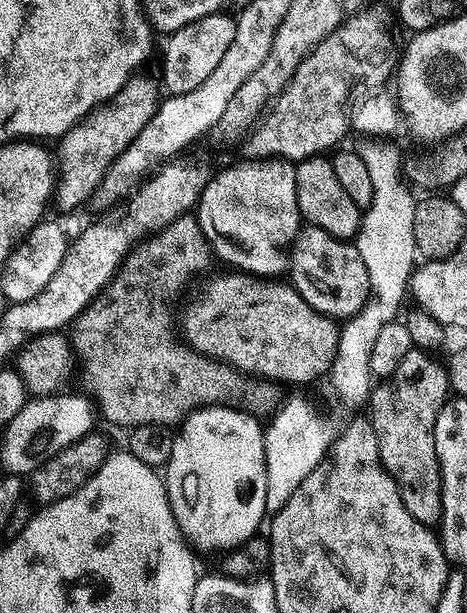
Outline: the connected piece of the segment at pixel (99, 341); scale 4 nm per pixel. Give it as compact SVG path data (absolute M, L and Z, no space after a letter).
M191 213L180 215L167 227L135 243L99 296L70 324L71 349L78 370L79 367L83 370L86 394L93 400L102 418L104 415L109 422L132 429L145 425L178 425L202 407L232 407L256 417L270 417L279 410L280 384L239 371L221 359L200 354L181 338L177 330L175 302L190 285L191 278L201 274L210 265L211 259L211 245L199 228L198 218Z

